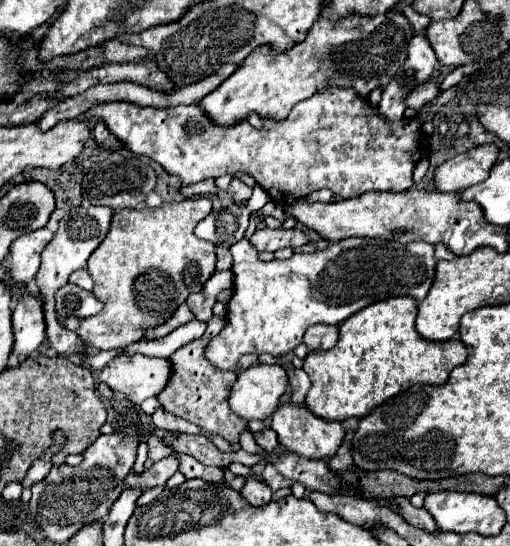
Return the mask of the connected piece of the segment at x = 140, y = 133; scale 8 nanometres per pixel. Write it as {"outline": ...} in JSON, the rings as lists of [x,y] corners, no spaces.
{"outline":[[[328,88],[314,94],[304,102],[298,102],[286,120],[272,122],[264,120],[264,128],[256,130],[248,122],[240,122],[230,128],[212,126],[206,114],[196,106],[176,106],[176,108],[142,108],[130,102],[108,102],[90,108],[80,118],[102,118],[108,130],[136,156],[148,156],[158,162],[168,174],[180,176],[182,184],[196,184],[206,178],[218,178],[222,174],[234,176],[236,172],[248,172],[254,176],[258,186],[262,186],[274,204],[286,206],[290,202],[280,202],[280,198],[306,198],[316,190],[328,188],[340,198],[356,198],[370,190],[404,192],[414,186],[412,170],[420,160],[420,122],[414,118],[400,122],[386,122],[378,108],[370,106],[366,98],[360,98],[352,88]]]}

